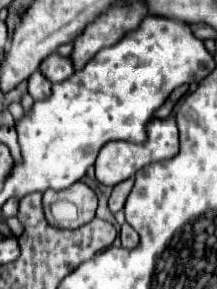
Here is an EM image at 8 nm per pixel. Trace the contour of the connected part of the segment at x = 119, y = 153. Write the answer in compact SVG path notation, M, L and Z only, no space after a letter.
M174 117L150 119L150 123L146 125L146 133L148 133L148 139L142 145L128 143L128 141L110 141L100 149L100 155L96 159L96 179L102 185L114 187L116 183L132 177L144 165L152 161L166 161L168 157L174 157L178 153L178 129L176 129Z

